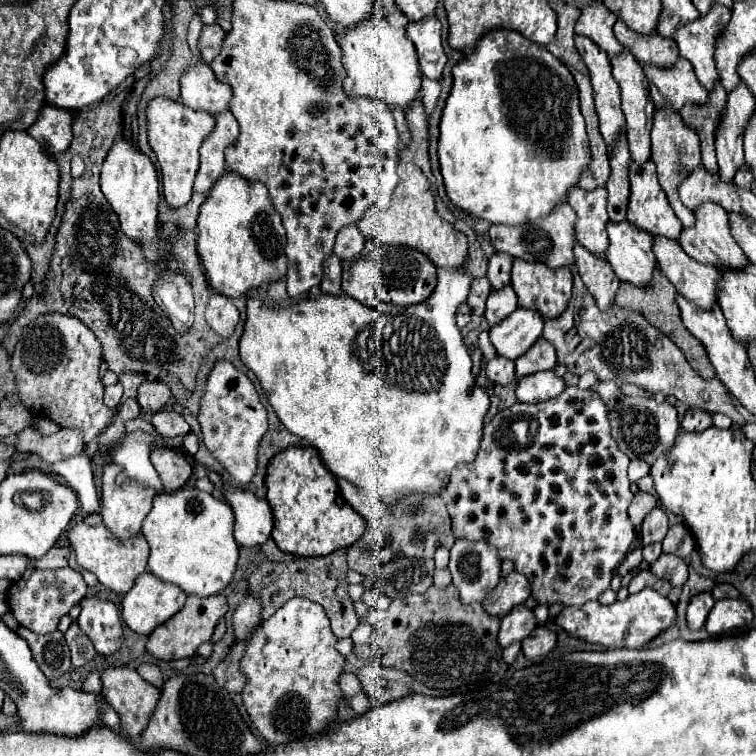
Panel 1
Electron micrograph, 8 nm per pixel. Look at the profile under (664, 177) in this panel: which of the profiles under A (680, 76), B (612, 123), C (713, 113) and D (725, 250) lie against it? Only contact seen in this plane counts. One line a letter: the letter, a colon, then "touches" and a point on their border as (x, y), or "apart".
A: touches (667, 108)
B: apart
C: touches (696, 135)
D: touches (694, 222)

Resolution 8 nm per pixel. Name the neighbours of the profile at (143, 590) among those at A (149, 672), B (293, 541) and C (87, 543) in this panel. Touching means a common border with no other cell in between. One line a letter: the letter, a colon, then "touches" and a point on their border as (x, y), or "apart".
A: apart
B: apart
C: touches (134, 581)

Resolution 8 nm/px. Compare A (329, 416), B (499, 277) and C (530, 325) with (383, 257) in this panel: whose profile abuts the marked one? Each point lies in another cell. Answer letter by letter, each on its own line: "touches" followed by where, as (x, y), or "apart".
A: touches (421, 301)
B: apart
C: apart

